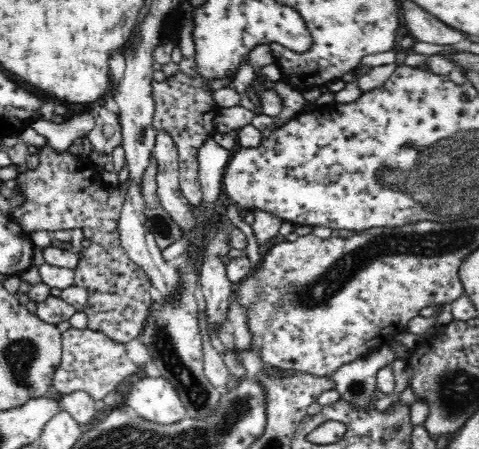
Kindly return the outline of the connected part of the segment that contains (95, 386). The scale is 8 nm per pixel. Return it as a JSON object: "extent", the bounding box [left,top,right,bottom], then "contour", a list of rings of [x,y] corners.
{"extent":[53,328,138,400],"contour":[[[70,328],[62,334],[62,356],[53,374],[53,386],[58,395],[83,390],[94,400],[102,400],[108,392],[116,390],[122,380],[138,372],[137,365],[126,355],[126,347],[105,336],[102,332]]]}

